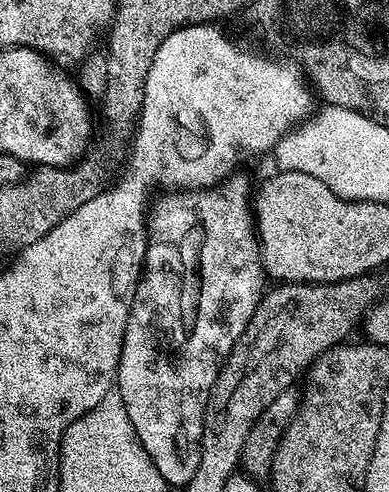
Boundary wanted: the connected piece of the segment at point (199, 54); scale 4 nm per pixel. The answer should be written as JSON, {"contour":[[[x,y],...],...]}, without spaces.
{"contour":[[[193,24],[187,28],[176,30],[164,38],[164,42],[156,50],[156,58],[152,58],[151,69],[148,70],[147,82],[143,88],[143,104],[141,115],[136,121],[136,131],[132,137],[132,149],[129,151],[130,170],[126,177],[118,185],[107,187],[105,191],[96,194],[90,202],[84,204],[85,208],[122,208],[122,236],[147,236],[146,226],[146,195],[154,183],[176,184],[181,189],[189,189],[191,186],[206,186],[217,183],[221,178],[227,177],[245,152],[266,152],[269,153],[277,144],[279,137],[286,134],[289,128],[297,123],[304,108],[310,104],[311,93],[304,83],[297,67],[286,62],[279,62],[277,59],[266,56],[249,56],[242,48],[234,48],[234,44],[221,32],[221,27],[214,24]]]}

